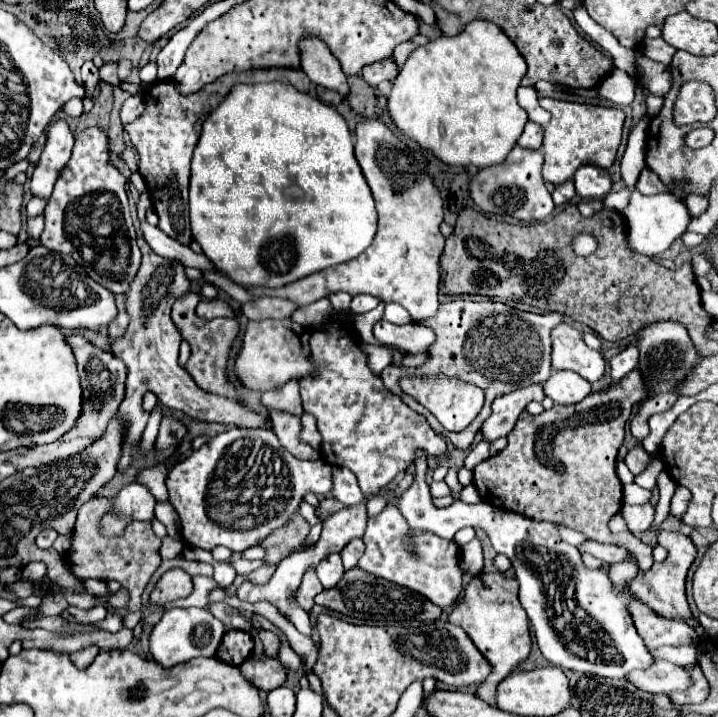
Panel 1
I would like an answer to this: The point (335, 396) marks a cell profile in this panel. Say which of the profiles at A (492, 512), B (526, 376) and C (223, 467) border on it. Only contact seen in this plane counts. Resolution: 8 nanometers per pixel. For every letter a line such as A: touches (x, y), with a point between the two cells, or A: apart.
A: touches (416, 455)
B: touches (385, 382)
C: touches (325, 462)

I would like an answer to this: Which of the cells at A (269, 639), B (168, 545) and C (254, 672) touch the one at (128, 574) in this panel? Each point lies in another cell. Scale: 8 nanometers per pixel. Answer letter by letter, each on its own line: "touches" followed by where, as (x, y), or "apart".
A: apart
B: touches (159, 550)
C: apart

